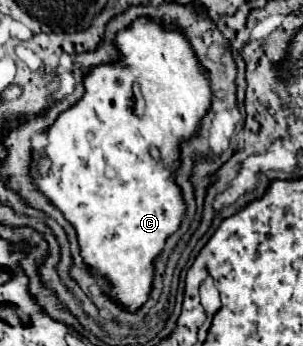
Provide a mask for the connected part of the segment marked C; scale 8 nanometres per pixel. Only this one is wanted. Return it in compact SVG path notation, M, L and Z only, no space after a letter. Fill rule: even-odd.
M137 17L129 27L117 31L113 43L119 51L119 61L91 67L83 75L83 97L59 113L55 123L45 131L49 143L45 147L49 167L45 171L33 171L33 185L75 227L83 263L91 269L93 275L109 279L109 293L115 295L111 299L115 299L121 309L135 313L147 303L151 295L155 257L163 251L167 237L179 229L187 211L183 191L173 177L175 169L179 167L179 145L199 133L213 94L209 87L209 71L201 67L191 43L181 29L167 29L165 25L147 17ZM135 73L143 75L139 77L139 83L147 103L145 117L137 117L133 113ZM151 145L159 149L159 159L149 155Z

